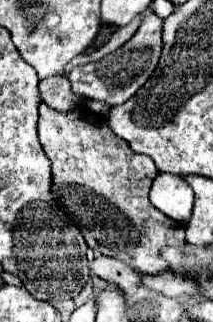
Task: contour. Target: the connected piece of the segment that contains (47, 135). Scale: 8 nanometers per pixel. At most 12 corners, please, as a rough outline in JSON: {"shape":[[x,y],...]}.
{"shape":[[41,102],[53,198],[87,246],[143,274],[185,226],[155,162],[105,116]]}

